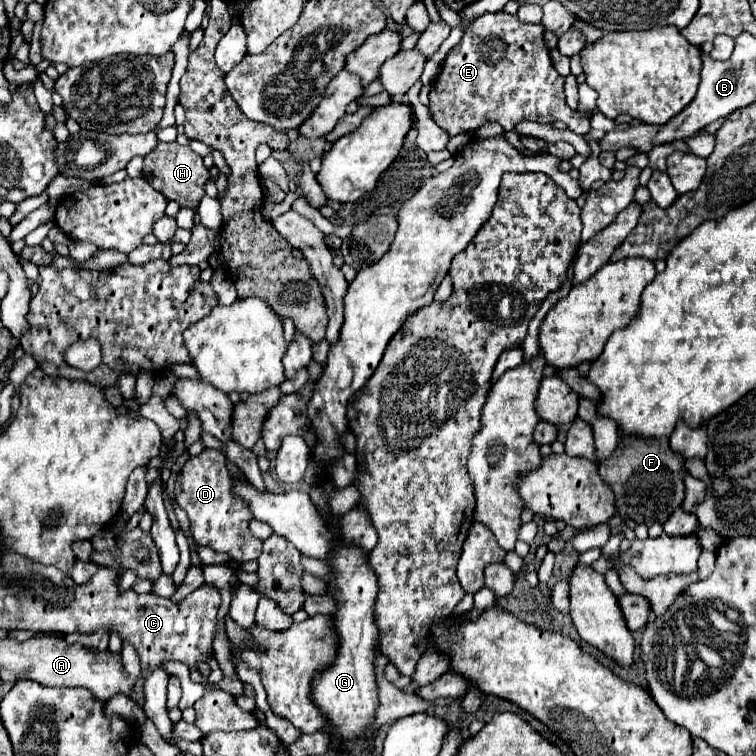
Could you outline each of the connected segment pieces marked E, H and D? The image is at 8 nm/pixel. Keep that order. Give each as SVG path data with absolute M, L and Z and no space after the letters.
M483 13L475 21L467 25L463 31L461 41L447 53L441 73L437 75L431 87L431 117L437 125L441 125L451 137L457 133L473 131L485 125L487 121L497 121L505 131L511 131L519 121L537 121L537 123L553 123L563 121L567 127L577 133L589 133L589 119L575 115L573 109L567 109L565 93L563 93L565 79L555 71L551 57L547 57L547 45L543 41L543 27L521 23L517 15L499 13Z
M159 141L157 147L145 157L143 177L151 187L155 187L167 199L177 201L179 205L193 209L193 207L199 205L199 201L205 193L203 185L209 179L209 171L203 165L203 157L193 153L189 147L183 147L179 143L161 143Z
M205 449L197 457L189 457L189 461L185 463L181 471L181 491L175 497L179 505L183 501L183 509L189 515L191 531L197 543L225 553L239 563L245 563L259 557L263 541L249 533L249 521L253 519L251 511L247 509L247 505L243 505L243 501L235 501L235 497L231 497L231 479L227 477L227 473L229 471L225 455L215 449Z

